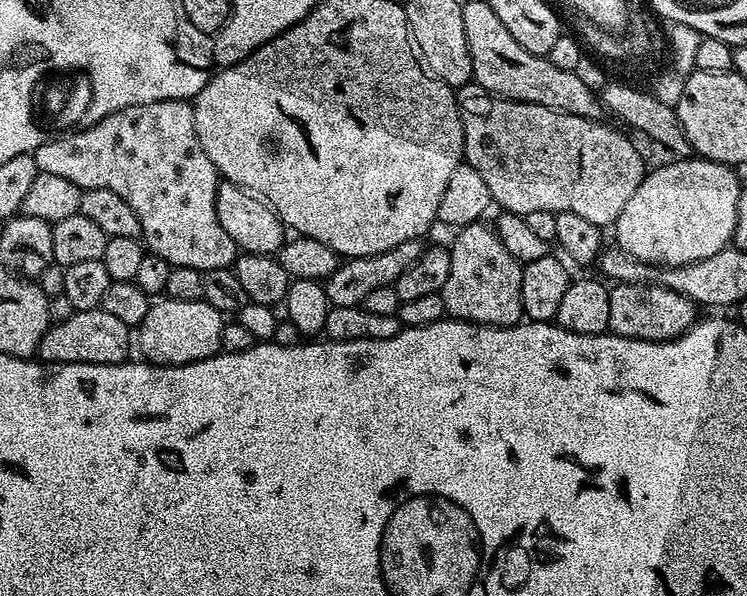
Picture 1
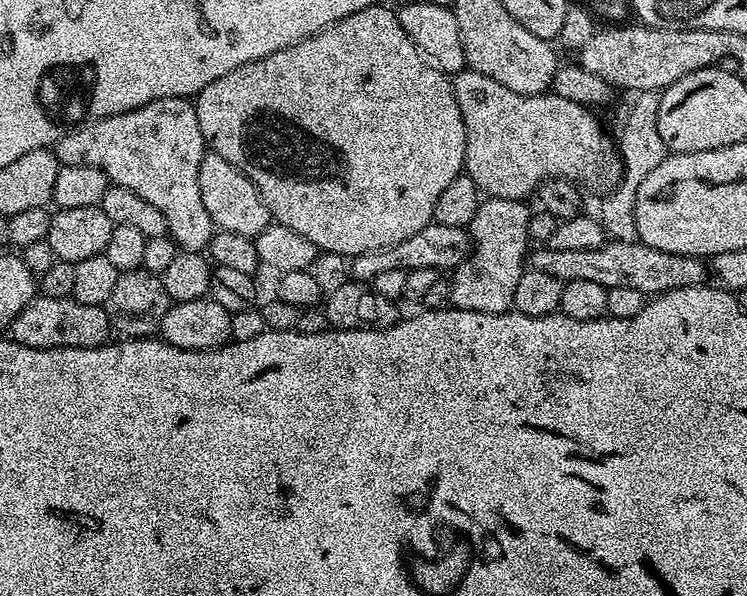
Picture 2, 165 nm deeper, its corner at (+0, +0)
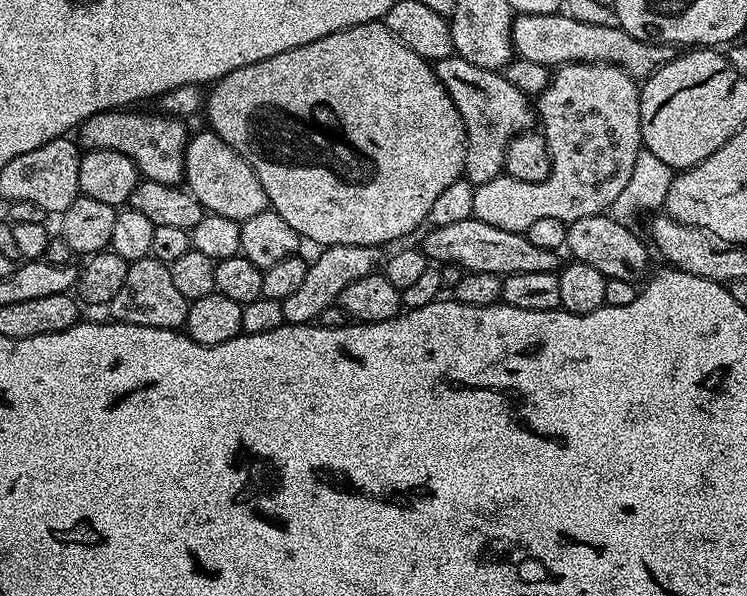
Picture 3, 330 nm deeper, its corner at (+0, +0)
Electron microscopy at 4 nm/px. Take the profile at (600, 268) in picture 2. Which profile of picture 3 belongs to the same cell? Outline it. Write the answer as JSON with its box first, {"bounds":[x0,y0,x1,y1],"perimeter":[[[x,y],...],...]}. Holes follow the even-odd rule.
{"bounds":[422,218,562,278],"perimeter":[[[475,218],[466,222],[454,222],[450,226],[429,227],[427,231],[428,233],[425,234],[424,241],[422,241],[422,247],[424,253],[428,255],[429,261],[440,266],[456,264],[468,274],[485,272],[501,278],[510,274],[546,274],[547,272],[556,272],[562,264],[560,252],[539,249],[538,246],[534,246],[534,242],[528,240],[525,233],[502,230],[498,226],[490,226],[490,222],[482,222]]]}

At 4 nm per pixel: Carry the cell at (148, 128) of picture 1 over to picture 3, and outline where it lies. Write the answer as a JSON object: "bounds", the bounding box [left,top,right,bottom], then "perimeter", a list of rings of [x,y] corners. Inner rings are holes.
{"bounds":[79,110,190,185],"perimeter":[[[113,110],[94,114],[80,125],[79,143],[88,150],[93,148],[118,150],[131,158],[143,179],[179,185],[184,179],[184,151],[190,135],[190,129],[184,125],[187,123],[181,117],[169,116],[160,110],[136,111],[140,110]]]}

